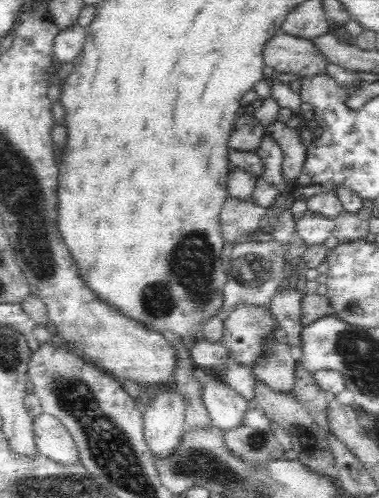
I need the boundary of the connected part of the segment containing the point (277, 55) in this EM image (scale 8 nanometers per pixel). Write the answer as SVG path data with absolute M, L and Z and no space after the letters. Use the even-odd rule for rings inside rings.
M280 32L264 45L262 56L264 65L267 67L273 67L275 71L281 71L281 73L293 73L301 79L325 74L327 64L329 64L326 57L314 46L312 40Z

